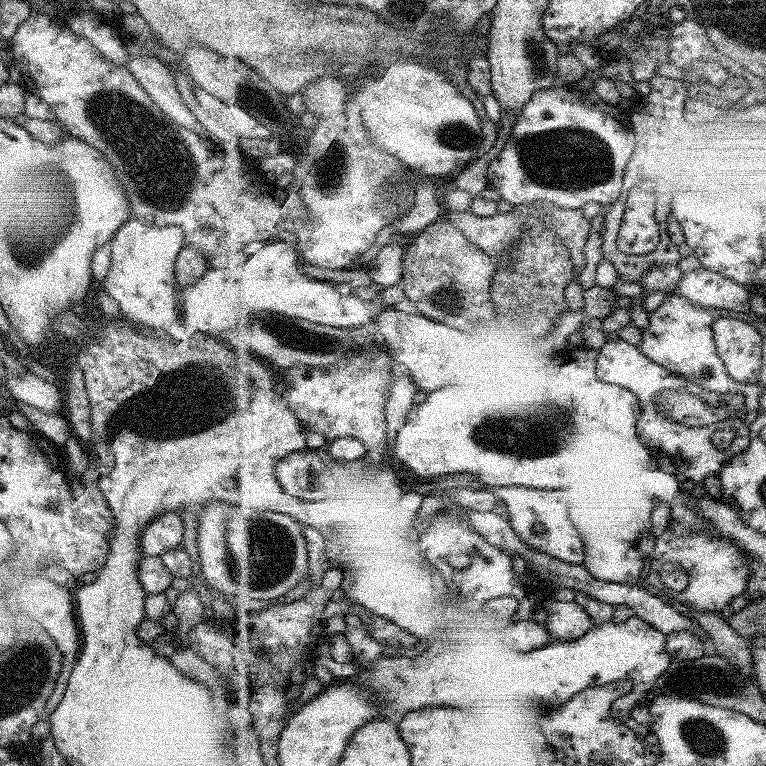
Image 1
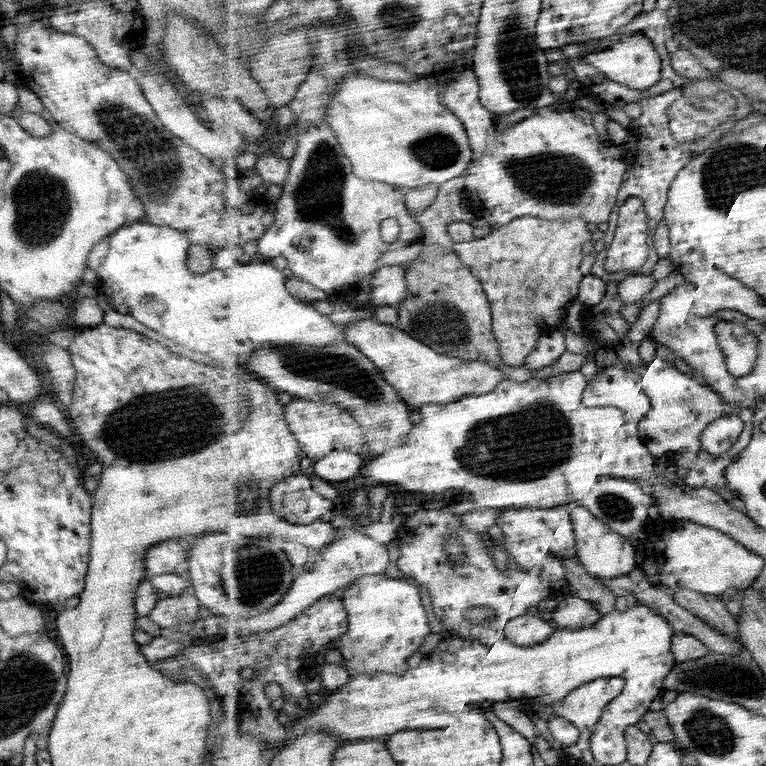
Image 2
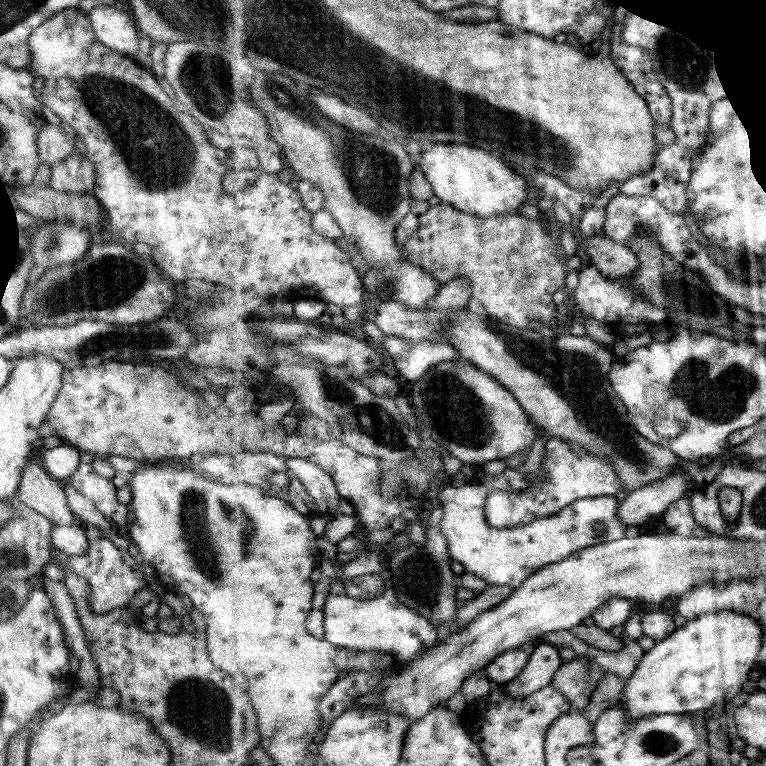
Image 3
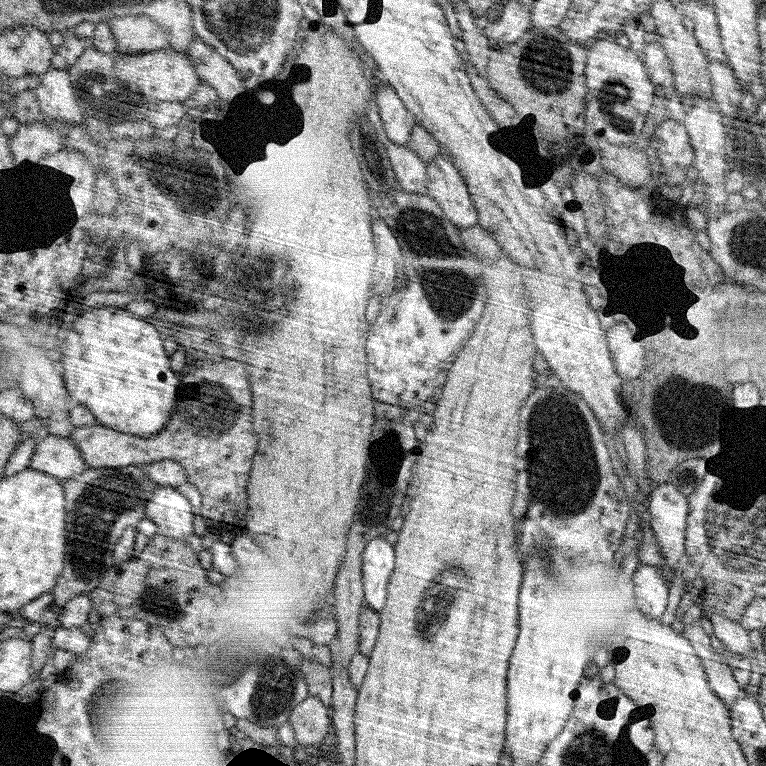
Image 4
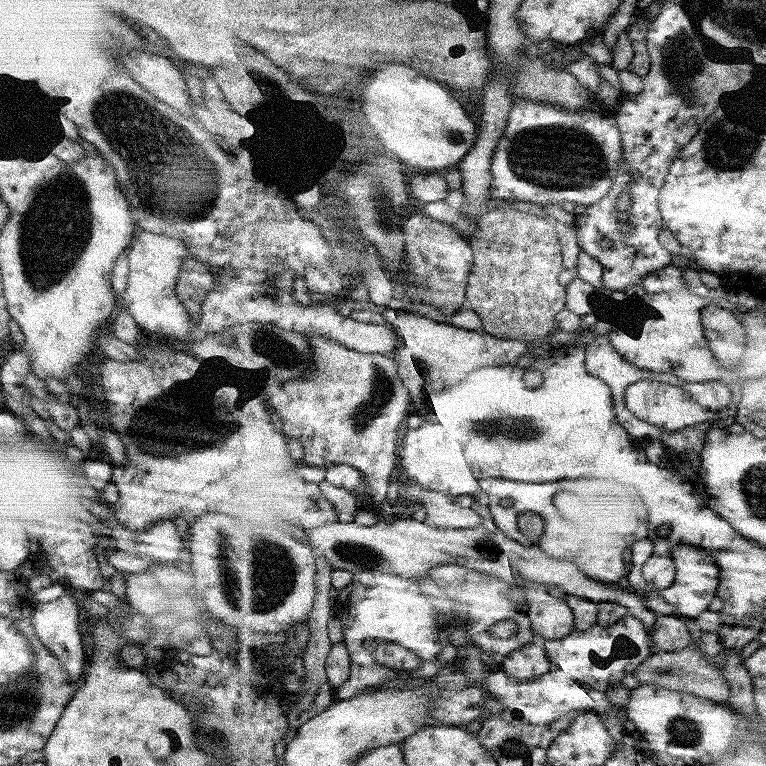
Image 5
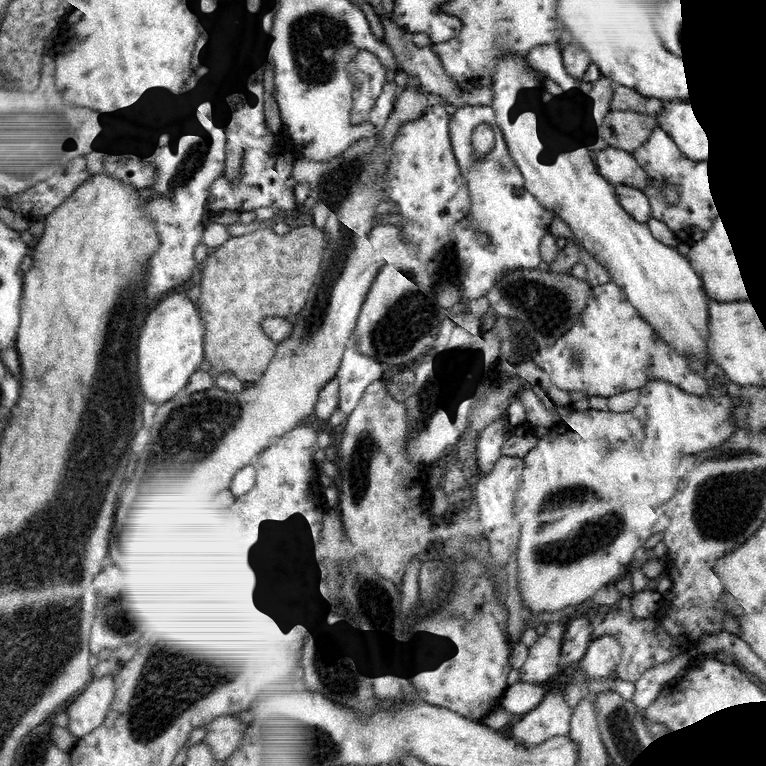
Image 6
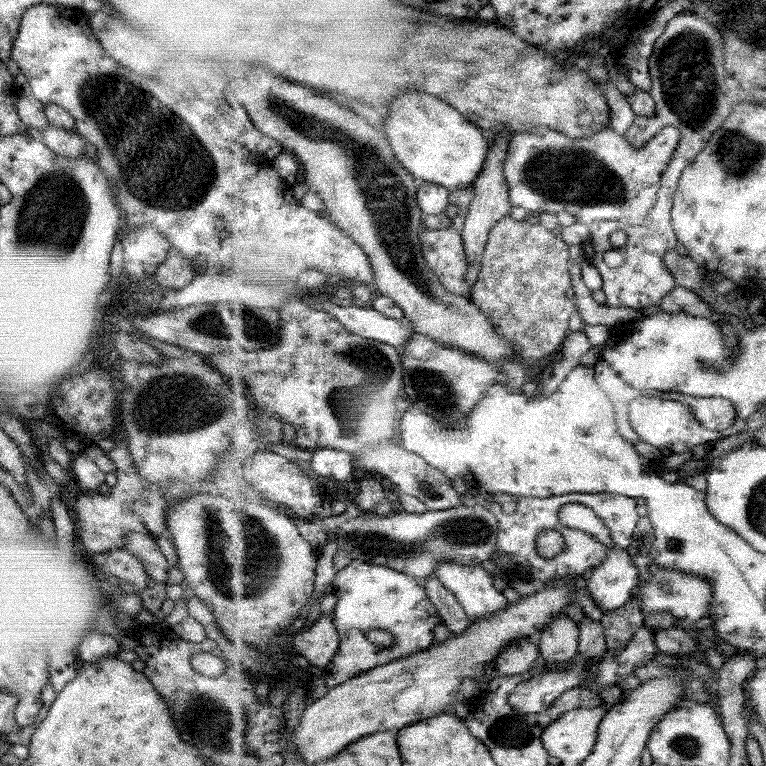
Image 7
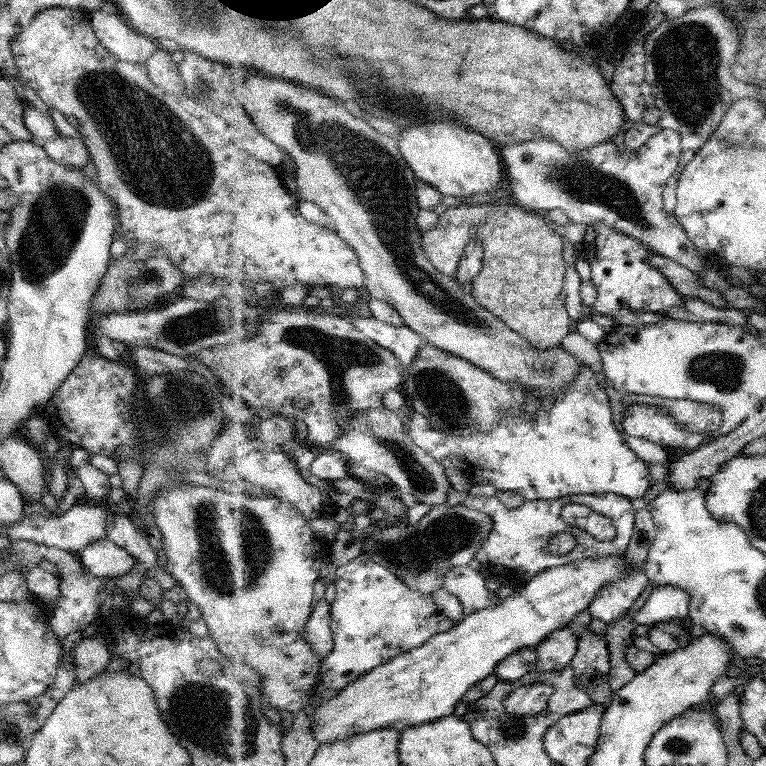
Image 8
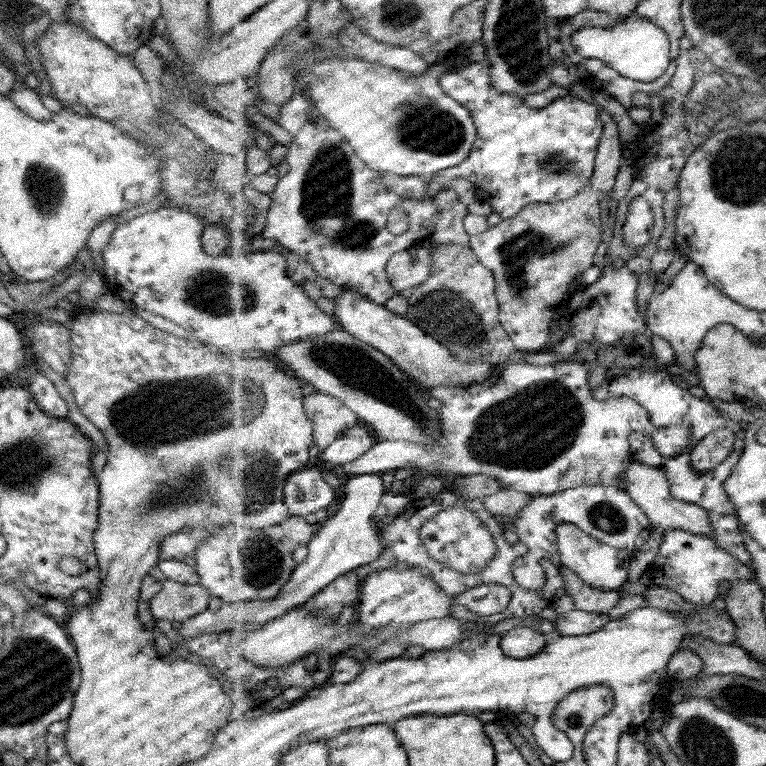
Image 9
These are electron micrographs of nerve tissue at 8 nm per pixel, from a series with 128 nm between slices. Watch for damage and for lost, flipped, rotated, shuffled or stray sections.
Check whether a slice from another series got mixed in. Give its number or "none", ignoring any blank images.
4

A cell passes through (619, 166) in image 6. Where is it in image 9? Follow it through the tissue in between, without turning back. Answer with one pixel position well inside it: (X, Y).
(575, 623)

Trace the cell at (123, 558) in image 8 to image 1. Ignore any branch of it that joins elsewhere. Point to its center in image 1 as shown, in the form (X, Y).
(155, 578)

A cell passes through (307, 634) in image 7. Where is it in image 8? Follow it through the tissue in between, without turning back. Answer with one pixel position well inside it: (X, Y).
(318, 633)

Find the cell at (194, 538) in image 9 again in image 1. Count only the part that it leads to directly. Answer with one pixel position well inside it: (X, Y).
(164, 533)

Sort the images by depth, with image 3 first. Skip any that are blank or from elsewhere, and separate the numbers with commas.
3, 6, 8, 7, 5, 1, 2, 9

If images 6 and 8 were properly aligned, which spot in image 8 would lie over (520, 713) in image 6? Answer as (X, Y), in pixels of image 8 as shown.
(46, 459)

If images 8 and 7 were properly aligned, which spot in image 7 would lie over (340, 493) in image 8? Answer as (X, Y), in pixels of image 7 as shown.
(340, 493)

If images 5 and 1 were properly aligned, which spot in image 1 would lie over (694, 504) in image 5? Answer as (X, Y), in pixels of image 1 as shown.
(708, 510)

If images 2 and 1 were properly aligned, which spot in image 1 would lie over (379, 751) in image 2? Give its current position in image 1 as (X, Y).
(391, 731)

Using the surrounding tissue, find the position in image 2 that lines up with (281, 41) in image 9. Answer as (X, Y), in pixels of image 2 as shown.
(275, 53)

